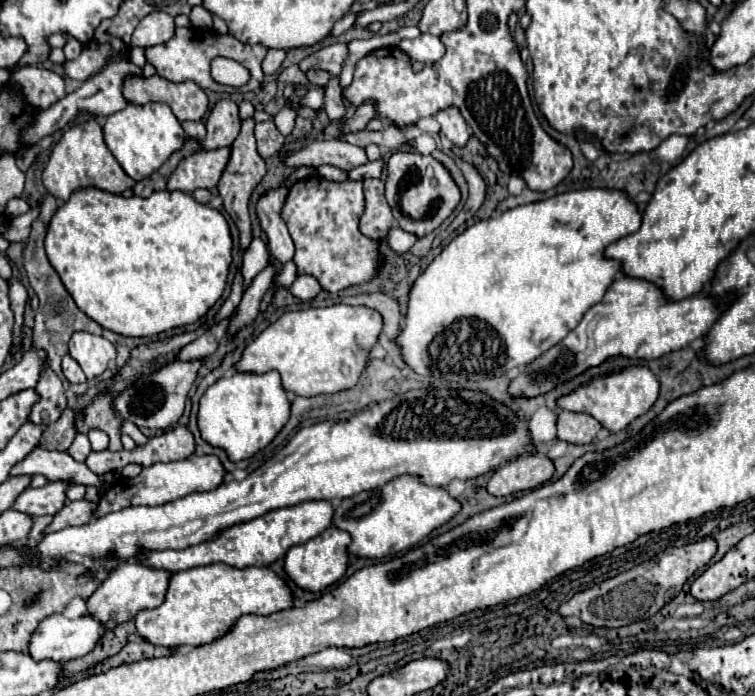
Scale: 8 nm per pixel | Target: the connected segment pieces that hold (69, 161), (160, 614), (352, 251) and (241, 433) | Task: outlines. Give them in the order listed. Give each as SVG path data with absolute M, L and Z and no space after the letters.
M96 118L82 122L62 134L62 138L58 140L58 144L54 146L54 150L50 154L42 180L44 180L46 190L60 200L68 200L74 190L80 190L84 186L96 186L96 188L112 192L112 194L122 194L124 190L134 188L134 184L136 184L122 170L122 166L116 162L116 158L106 148L104 136L102 136L102 126Z
M208 564L176 572L170 578L164 604L136 614L138 634L156 646L204 646L232 630L244 614L274 614L294 606L290 586L270 568L246 566L234 568L228 564Z
M304 178L298 180L290 186L282 218L288 226L288 232L294 240L296 254L294 254L294 264L298 268L298 274L310 274L318 280L322 290L326 292L340 292L344 288L350 288L354 284L364 284L370 282L380 268L382 256L380 256L380 242L366 238L358 230L358 220L364 212L364 192L362 192L362 182L332 182L332 180L320 180L320 178Z
M234 372L230 378L220 378L214 382L202 396L198 410L198 428L208 444L226 450L230 460L238 462L268 446L288 422L288 418L290 400L282 388L280 374Z

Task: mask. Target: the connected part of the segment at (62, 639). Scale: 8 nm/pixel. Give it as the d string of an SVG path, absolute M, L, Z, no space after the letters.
M52 614L48 616L44 622L40 622L40 626L36 628L36 634L32 634L30 640L30 654L36 660L58 660L58 662L66 662L66 660L74 660L80 656L86 656L88 652L94 650L94 646L100 640L102 632L102 624L94 618L94 616L80 616L76 620L68 620L62 614Z

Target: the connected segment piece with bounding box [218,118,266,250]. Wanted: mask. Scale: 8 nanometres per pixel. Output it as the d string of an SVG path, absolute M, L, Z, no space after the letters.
M248 118L242 122L242 130L238 134L238 138L232 144L232 154L230 154L230 162L218 182L218 192L220 198L224 202L224 210L230 214L230 218L236 222L238 232L240 232L240 248L246 250L252 242L252 230L250 230L250 216L248 216L248 200L252 190L256 188L256 184L262 180L262 176L266 174L266 164L260 158L258 150L256 150L256 140L254 140L254 120Z

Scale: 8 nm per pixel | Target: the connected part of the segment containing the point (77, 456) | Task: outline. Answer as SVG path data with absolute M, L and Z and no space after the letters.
M78 434L72 442L72 446L68 448L68 454L76 460L76 462L84 462L86 456L90 454L90 442L88 442L88 436L86 434Z

